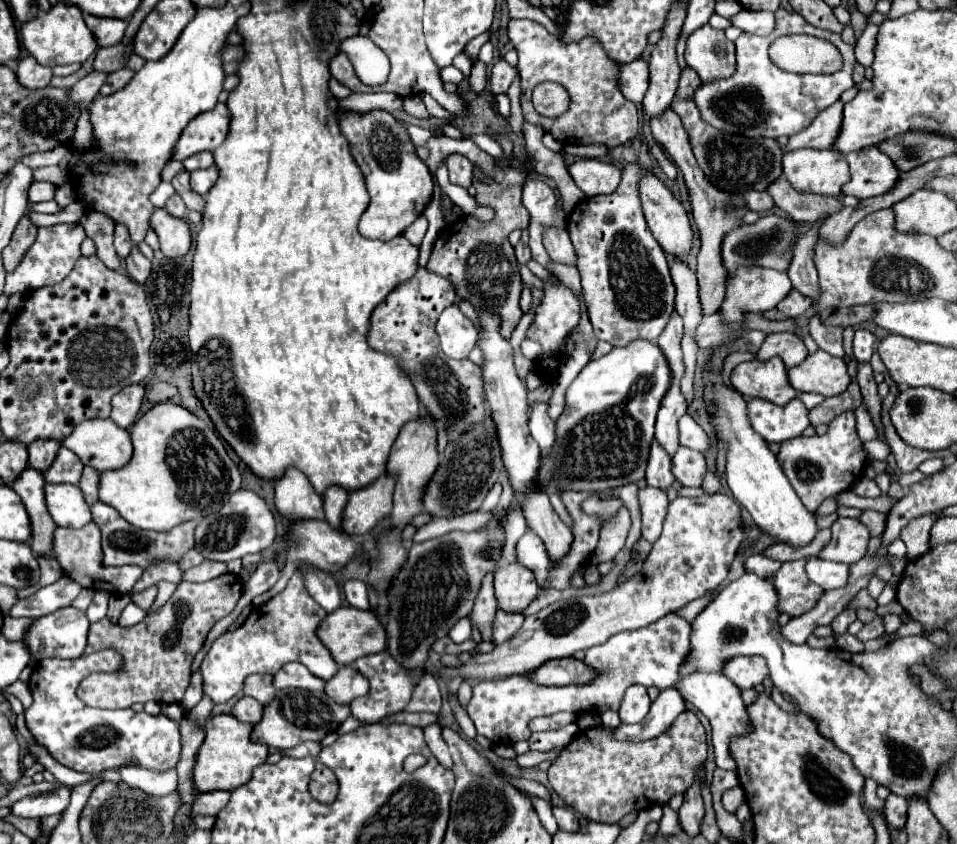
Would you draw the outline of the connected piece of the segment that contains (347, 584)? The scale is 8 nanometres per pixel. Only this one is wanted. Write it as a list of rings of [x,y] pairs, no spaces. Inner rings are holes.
[[[344,581],[344,595],[346,595],[346,601],[352,605],[352,607],[360,607],[360,609],[370,609],[370,603],[368,603],[368,587],[364,581]]]

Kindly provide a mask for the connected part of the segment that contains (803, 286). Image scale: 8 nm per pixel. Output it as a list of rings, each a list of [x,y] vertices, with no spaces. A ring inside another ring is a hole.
[[[824,219],[812,223],[812,229],[808,233],[804,233],[804,237],[796,243],[794,247],[794,261],[788,269],[790,281],[794,285],[796,291],[800,291],[802,295],[810,297],[812,301],[816,301],[816,297],[820,295],[818,291],[818,271],[814,265],[814,247],[818,241],[818,225]]]

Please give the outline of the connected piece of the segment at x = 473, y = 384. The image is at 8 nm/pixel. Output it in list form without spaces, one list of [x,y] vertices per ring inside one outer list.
[[[418,269],[412,279],[402,283],[398,289],[394,289],[372,313],[370,319],[370,333],[368,333],[368,345],[370,349],[390,355],[396,359],[398,367],[406,377],[410,377],[420,403],[426,409],[426,417],[432,417],[432,421],[440,421],[444,429],[448,431],[450,437],[460,437],[468,429],[472,429],[476,423],[486,419],[486,397],[484,397],[484,381],[482,381],[482,369],[474,365],[470,359],[468,361],[452,361],[440,353],[440,341],[436,337],[434,325],[438,321],[438,315],[442,313],[444,307],[456,303],[456,293],[454,287],[448,279],[428,273],[426,269]]]

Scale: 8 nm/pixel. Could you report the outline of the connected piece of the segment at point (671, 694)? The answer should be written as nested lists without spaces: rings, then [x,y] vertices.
[[[674,687],[662,689],[658,699],[652,701],[648,715],[644,721],[636,725],[618,725],[614,729],[614,739],[618,741],[644,741],[644,739],[654,739],[662,735],[670,725],[672,717],[680,715],[684,711],[684,699],[680,697],[680,691]]]

